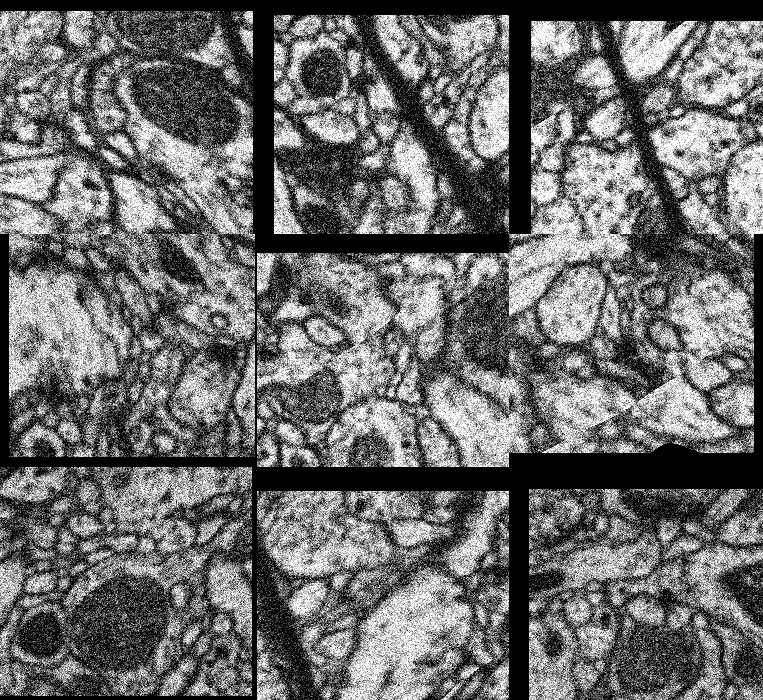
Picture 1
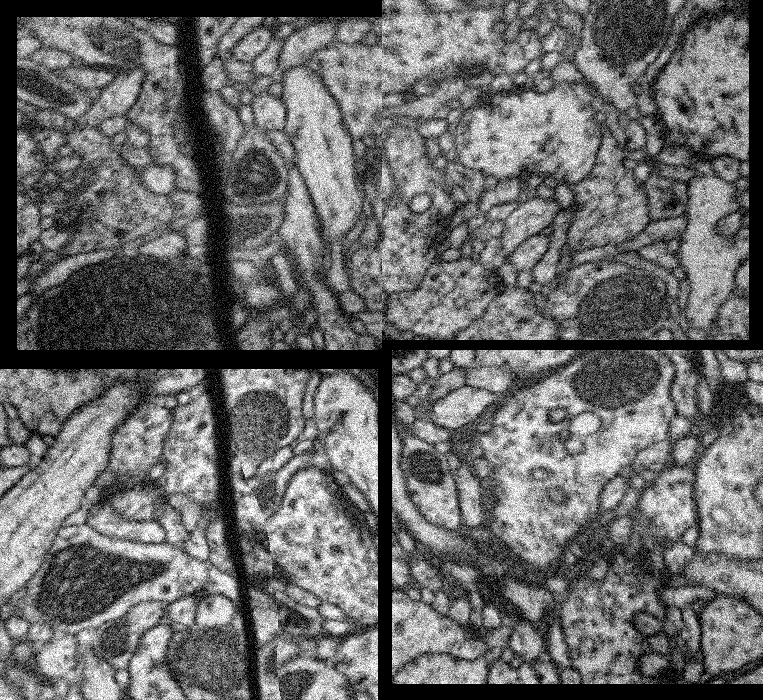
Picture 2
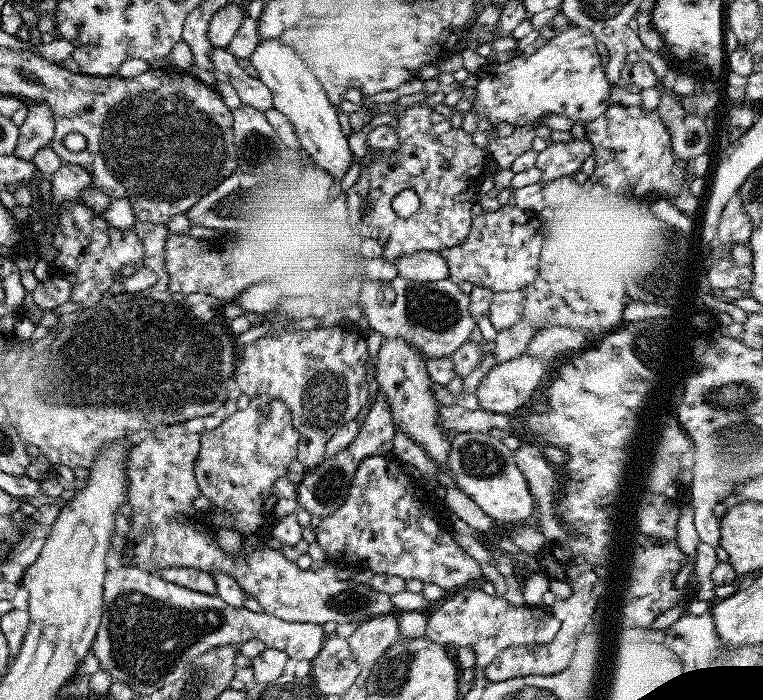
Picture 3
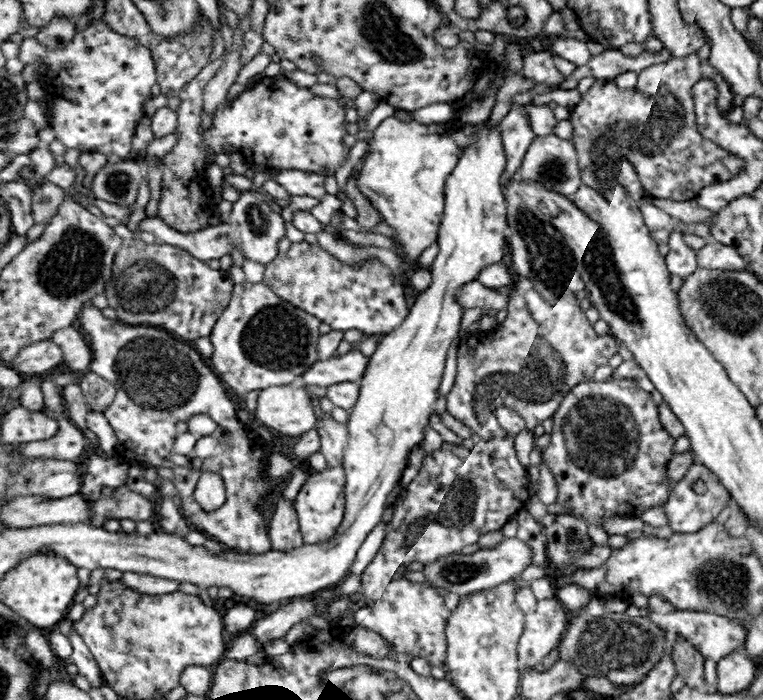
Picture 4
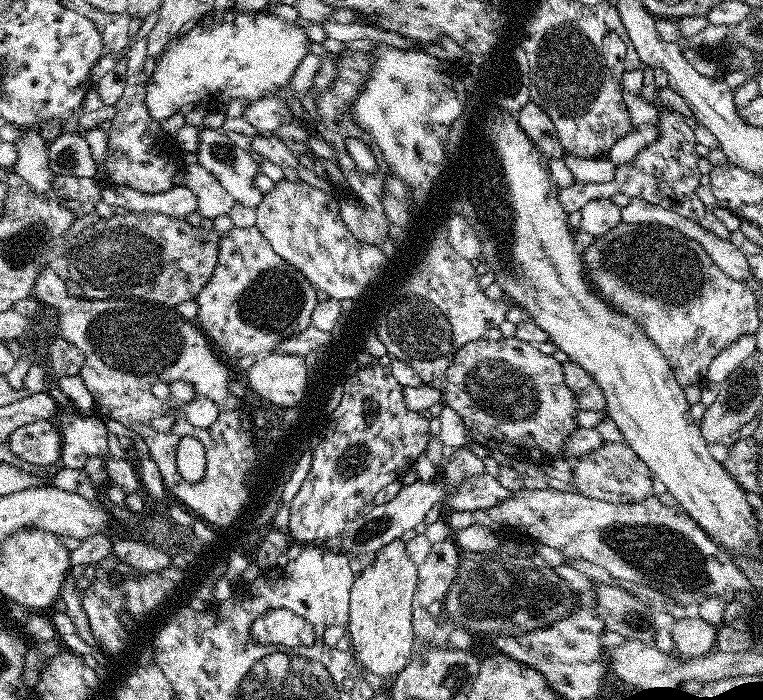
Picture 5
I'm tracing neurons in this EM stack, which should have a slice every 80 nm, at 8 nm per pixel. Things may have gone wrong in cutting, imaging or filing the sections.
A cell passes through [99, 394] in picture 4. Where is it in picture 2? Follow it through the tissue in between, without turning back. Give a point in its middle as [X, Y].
[687, 363]

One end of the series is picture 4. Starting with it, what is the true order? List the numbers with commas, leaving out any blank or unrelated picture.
4, 5, 1, 2, 3

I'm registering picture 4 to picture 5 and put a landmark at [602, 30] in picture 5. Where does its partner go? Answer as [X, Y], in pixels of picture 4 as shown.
[693, 75]

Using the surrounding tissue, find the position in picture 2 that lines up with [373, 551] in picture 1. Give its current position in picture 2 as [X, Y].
[383, 316]

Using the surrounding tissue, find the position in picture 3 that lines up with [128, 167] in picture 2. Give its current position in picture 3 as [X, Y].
[75, 205]

